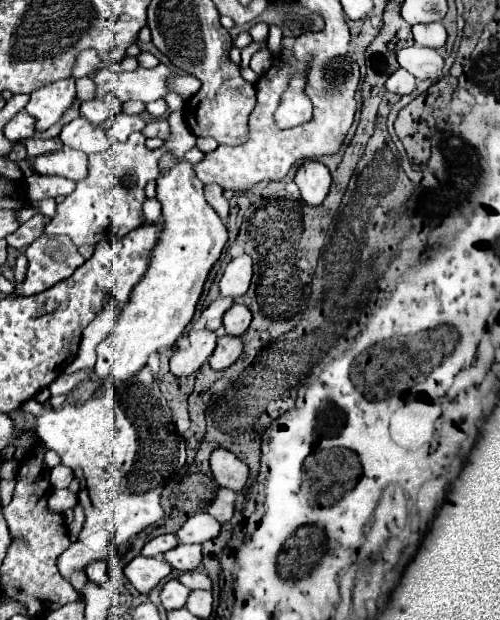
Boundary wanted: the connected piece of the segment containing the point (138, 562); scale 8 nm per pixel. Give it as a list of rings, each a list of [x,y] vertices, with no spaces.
[[[135,556],[125,566],[127,580],[141,594],[151,592],[169,572],[171,572],[171,566],[163,558],[143,558],[143,556]]]

